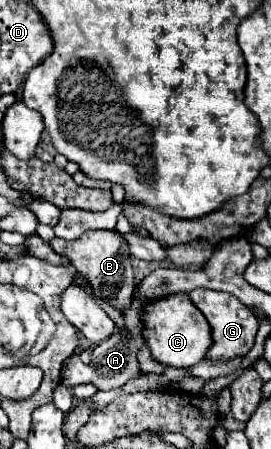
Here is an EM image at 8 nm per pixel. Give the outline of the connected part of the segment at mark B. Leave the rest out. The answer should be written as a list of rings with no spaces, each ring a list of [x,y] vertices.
[[[90,230],[86,234],[82,234],[76,240],[62,240],[62,238],[54,238],[50,242],[50,246],[54,248],[54,252],[66,256],[76,272],[88,280],[92,292],[94,290],[110,290],[108,302],[110,306],[118,308],[120,312],[126,310],[134,298],[134,274],[132,274],[132,266],[130,266],[130,252],[128,252],[128,244],[124,242],[124,238],[112,230]]]

